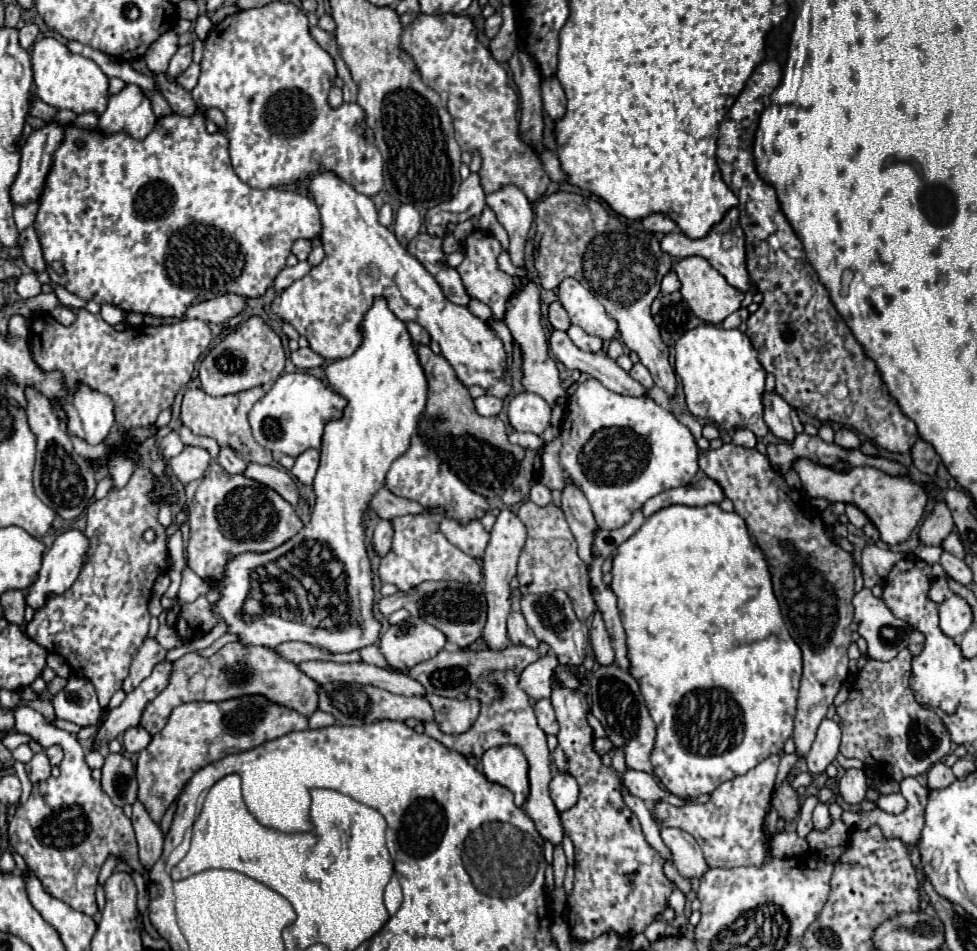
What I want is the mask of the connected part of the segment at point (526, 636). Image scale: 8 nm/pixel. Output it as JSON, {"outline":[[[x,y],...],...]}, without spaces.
{"outline":[[[511,612],[507,618],[507,634],[511,644],[515,646],[527,646],[527,648],[537,648],[539,640],[535,638],[535,634],[529,630],[525,618],[521,612]]]}

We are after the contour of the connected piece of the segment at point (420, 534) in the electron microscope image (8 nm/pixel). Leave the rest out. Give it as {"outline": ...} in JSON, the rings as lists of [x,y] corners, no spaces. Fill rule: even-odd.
{"outline":[[[405,514],[391,520],[393,544],[389,554],[379,564],[379,580],[393,584],[397,590],[407,592],[427,580],[455,580],[463,584],[479,584],[483,574],[475,558],[453,546],[439,530],[439,516],[433,514]]]}

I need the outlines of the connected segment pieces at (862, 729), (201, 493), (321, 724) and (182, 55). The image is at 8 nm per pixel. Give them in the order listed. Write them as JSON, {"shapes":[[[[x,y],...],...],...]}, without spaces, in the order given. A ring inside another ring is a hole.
{"shapes":[[[[905,648],[901,650],[893,660],[889,662],[879,662],[873,658],[867,658],[867,664],[861,668],[857,682],[853,686],[853,690],[849,692],[849,698],[837,706],[837,714],[841,716],[841,748],[839,752],[845,758],[857,758],[865,764],[865,768],[869,768],[871,772],[875,772],[881,778],[891,778],[895,782],[907,778],[907,776],[919,776],[923,772],[927,772],[935,762],[939,762],[941,758],[945,758],[951,752],[951,738],[947,728],[943,728],[943,722],[939,720],[939,716],[921,706],[915,698],[913,692],[909,688],[909,676],[911,676],[911,652]]],[[[217,462],[207,468],[203,478],[185,486],[185,496],[191,528],[187,564],[205,582],[221,580],[231,558],[245,552],[275,550],[303,528],[295,508],[275,490],[247,476],[233,476],[225,472]]],[[[317,710],[311,718],[309,718],[309,728],[325,728],[325,726],[333,726],[335,718],[329,712],[321,712]]],[[[193,44],[181,46],[181,48],[175,52],[175,56],[171,58],[167,74],[175,78],[175,76],[179,76],[183,70],[187,70],[189,64],[191,64],[191,56],[193,56]]]]}

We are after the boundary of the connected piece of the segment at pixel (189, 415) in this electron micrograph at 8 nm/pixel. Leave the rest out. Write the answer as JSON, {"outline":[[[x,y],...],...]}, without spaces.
{"outline":[[[189,388],[183,396],[181,404],[181,422],[197,436],[209,436],[217,440],[219,446],[229,446],[237,456],[241,456],[247,462],[257,462],[257,464],[271,464],[271,452],[263,446],[259,446],[251,434],[247,414],[253,408],[253,404],[265,394],[263,388],[251,388],[243,390],[237,394],[227,394],[227,396],[209,396],[201,388]]]}

